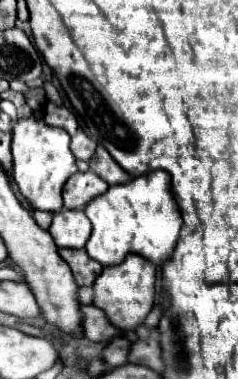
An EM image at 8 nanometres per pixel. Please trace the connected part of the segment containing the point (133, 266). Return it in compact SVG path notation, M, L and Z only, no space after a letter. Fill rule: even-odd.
M130 254L122 266L104 266L102 274L94 280L94 306L106 312L108 320L122 332L136 330L148 312L154 306L154 280L156 266L150 266L146 258L138 258L138 254Z

